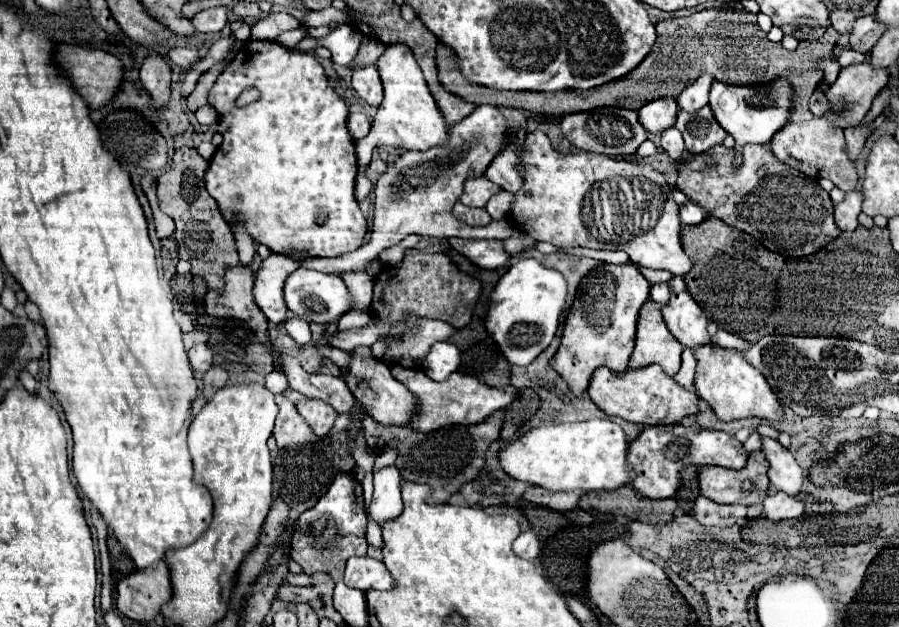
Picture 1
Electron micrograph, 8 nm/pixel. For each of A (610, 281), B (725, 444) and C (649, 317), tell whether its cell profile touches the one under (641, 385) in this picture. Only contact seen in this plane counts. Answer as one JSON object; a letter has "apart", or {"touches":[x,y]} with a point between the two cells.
{"A":{"touches":[604,367]},"B":{"touches":[664,424]},"C":{"touches":[655,364]}}

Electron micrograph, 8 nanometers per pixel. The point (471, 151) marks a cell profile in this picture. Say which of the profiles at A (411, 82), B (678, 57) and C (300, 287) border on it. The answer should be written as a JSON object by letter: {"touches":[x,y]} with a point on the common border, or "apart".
{"A":{"touches":[428,148]},"B":{"touches":[487,104]},"C":{"touches":[318,270]}}

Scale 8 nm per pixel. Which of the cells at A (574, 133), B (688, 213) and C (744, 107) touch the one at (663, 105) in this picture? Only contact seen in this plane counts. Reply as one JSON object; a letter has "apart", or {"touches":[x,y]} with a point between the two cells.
{"A":{"touches":[641,123]},"B":"apart","C":"apart"}

